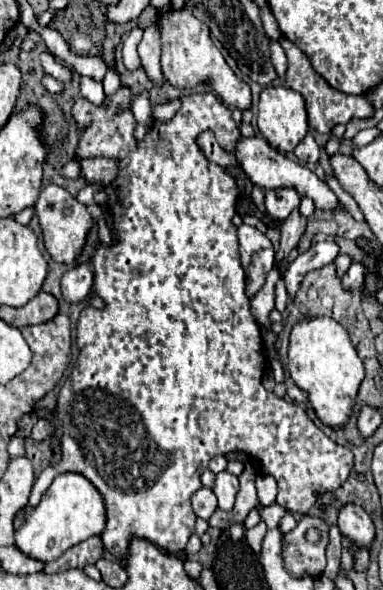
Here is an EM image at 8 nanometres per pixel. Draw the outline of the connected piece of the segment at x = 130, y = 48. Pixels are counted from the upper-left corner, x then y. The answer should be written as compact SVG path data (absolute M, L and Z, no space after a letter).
M134 28L127 38L122 42L122 56L125 67L130 71L135 71L141 65L137 52L137 46L141 41L143 30Z

